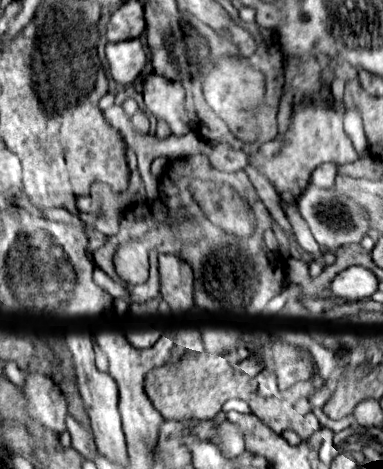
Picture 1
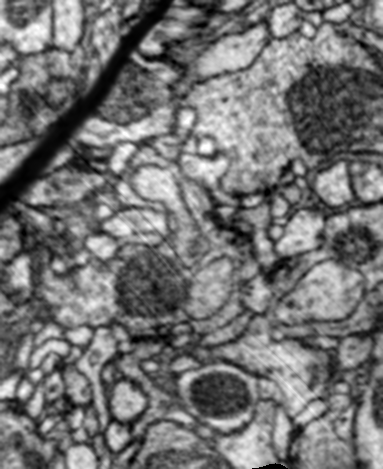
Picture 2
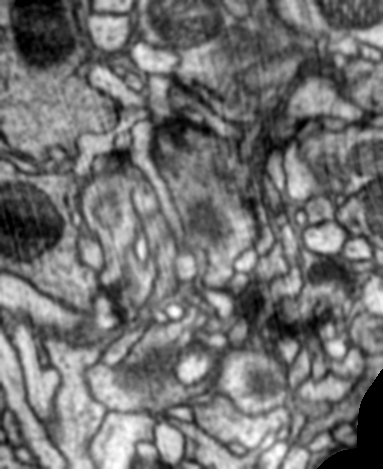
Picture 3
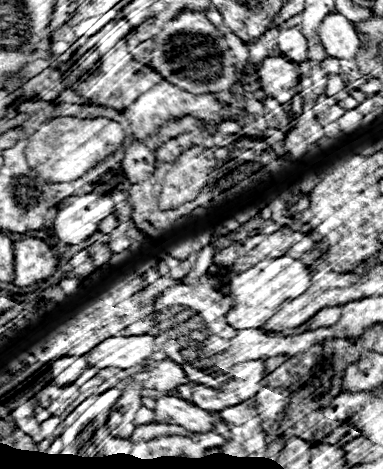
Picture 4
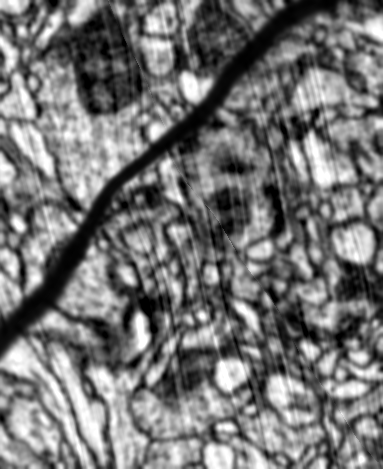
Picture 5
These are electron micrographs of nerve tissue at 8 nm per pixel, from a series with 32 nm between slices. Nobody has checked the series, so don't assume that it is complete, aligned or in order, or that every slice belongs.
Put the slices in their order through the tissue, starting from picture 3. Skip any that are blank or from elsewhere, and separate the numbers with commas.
3, 5, 1, 2, 4

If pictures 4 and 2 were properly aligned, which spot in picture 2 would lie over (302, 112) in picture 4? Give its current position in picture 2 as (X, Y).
(101, 377)

